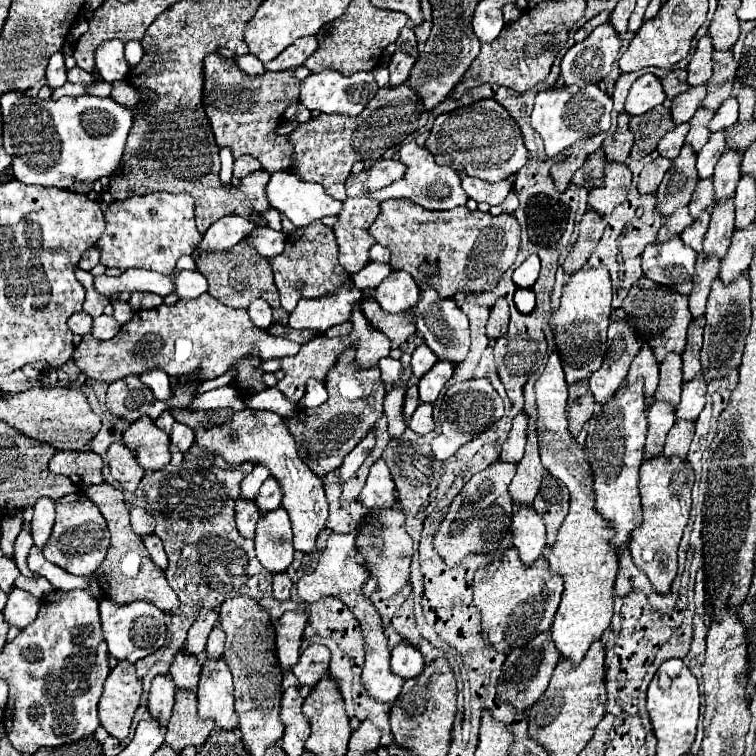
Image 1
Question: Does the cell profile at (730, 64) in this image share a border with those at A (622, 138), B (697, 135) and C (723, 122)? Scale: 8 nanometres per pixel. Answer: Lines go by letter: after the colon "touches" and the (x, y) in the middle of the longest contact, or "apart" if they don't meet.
A: apart
B: touches (707, 108)
C: touches (721, 103)

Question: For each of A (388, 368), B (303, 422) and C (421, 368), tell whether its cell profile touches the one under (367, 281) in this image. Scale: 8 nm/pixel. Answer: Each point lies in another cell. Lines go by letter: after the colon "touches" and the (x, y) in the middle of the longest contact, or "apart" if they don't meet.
A: apart
B: apart
C: apart

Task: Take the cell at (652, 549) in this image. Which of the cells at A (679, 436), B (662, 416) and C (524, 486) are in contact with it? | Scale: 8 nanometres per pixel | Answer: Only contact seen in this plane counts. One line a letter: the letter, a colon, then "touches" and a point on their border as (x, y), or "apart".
A: touches (673, 456)
B: touches (653, 458)
C: apart

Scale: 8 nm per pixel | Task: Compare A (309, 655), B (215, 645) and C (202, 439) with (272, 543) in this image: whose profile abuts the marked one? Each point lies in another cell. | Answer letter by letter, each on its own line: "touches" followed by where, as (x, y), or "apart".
A: apart
B: apart
C: touches (290, 526)

